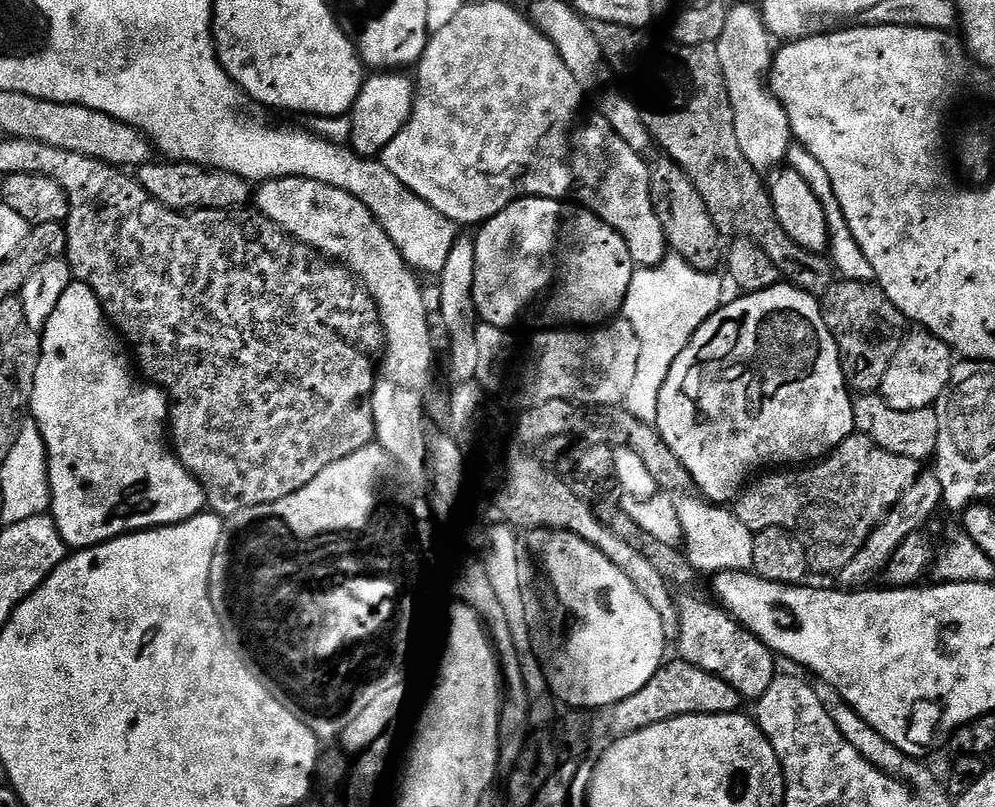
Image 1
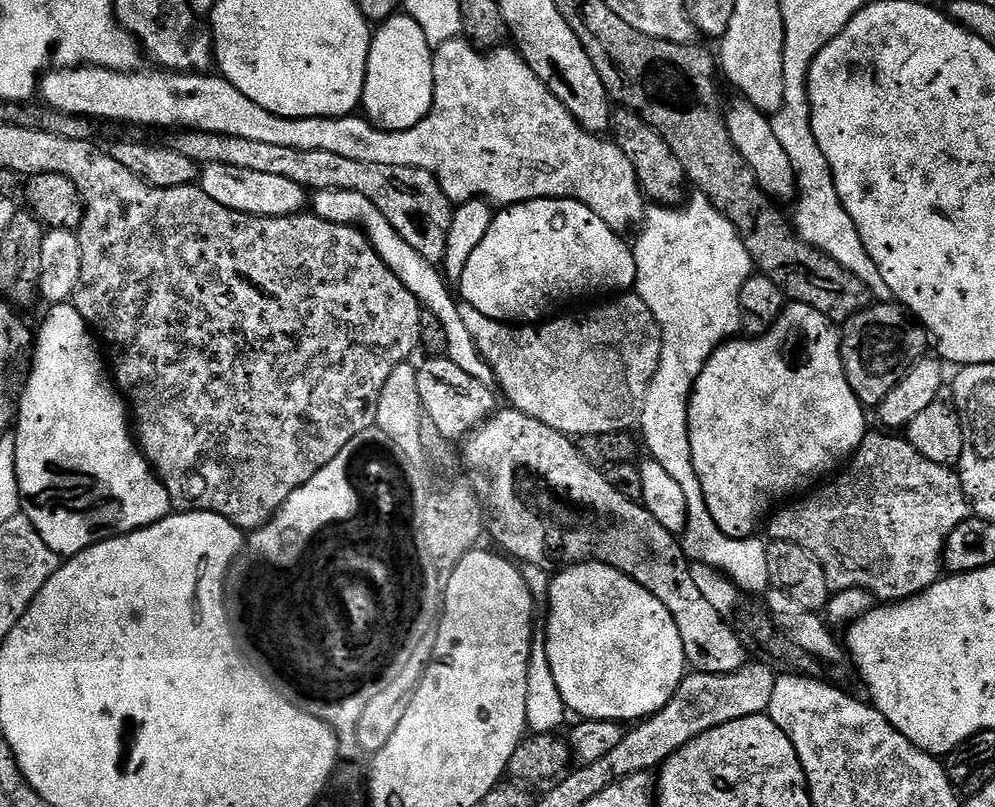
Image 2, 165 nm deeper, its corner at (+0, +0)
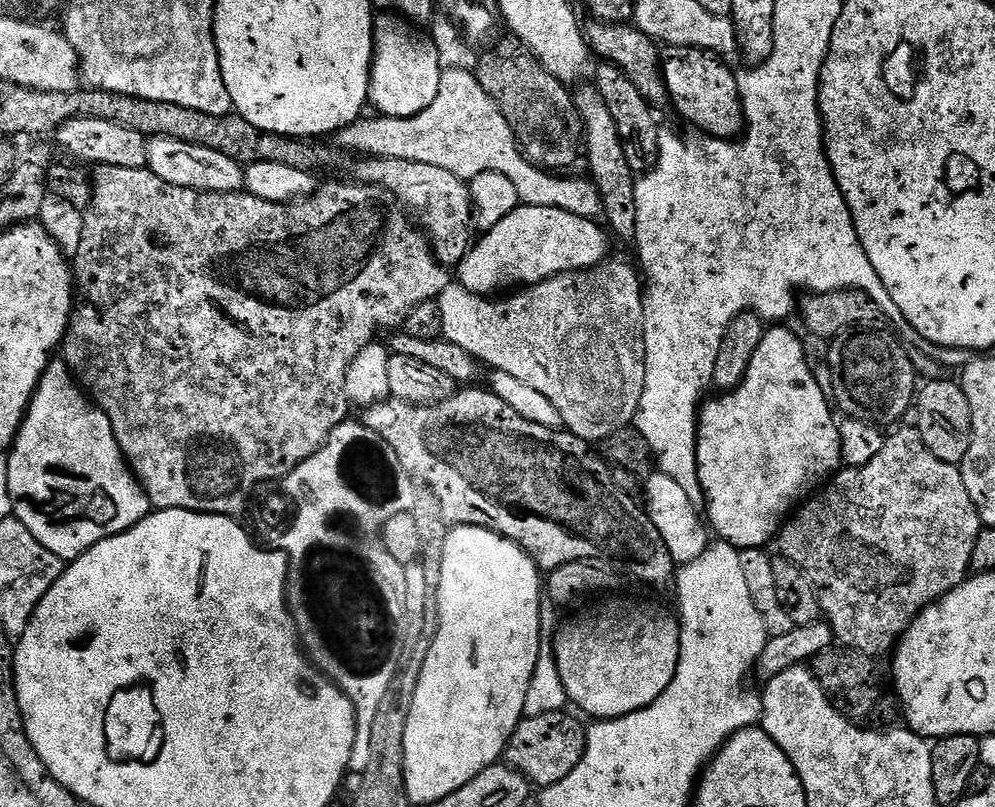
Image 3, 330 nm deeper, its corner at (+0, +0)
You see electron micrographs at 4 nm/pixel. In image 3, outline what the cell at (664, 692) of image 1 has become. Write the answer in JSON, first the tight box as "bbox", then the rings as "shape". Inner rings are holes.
{"bbox":[506,712,588,790],"shape":[[[555,712],[554,714],[525,718],[516,727],[516,733],[513,734],[512,741],[508,744],[506,749],[507,763],[518,769],[537,789],[543,790],[555,784],[560,784],[562,778],[569,776],[584,758],[584,751],[588,745],[588,734],[585,725],[580,725],[574,717],[568,715],[564,712]]]}

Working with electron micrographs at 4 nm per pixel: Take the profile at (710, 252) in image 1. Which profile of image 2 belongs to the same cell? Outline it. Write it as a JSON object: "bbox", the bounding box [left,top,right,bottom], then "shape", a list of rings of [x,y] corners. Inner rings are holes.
{"bbox":[611,107,686,206],"shape":[[[617,107],[612,114],[611,135],[615,144],[633,164],[643,195],[660,206],[676,206],[685,199],[686,177],[682,162],[674,158],[674,150],[645,122],[628,108]],[[652,199],[652,200],[651,200]]]}

